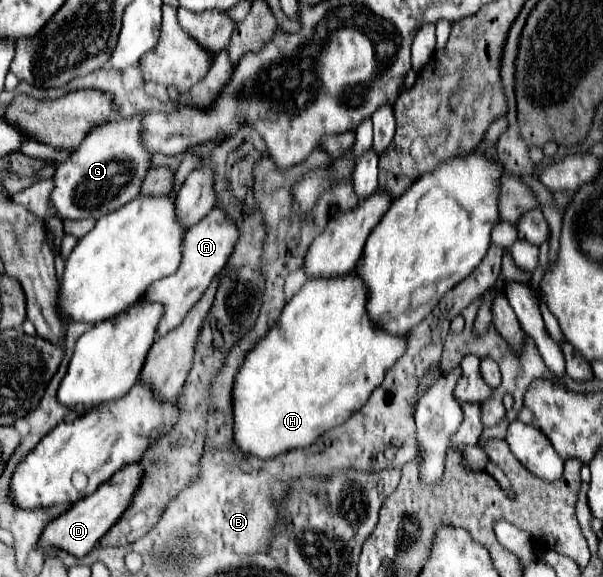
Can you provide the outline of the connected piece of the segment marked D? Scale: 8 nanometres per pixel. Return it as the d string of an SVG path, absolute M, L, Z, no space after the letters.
M137 463L117 471L107 483L103 483L103 487L99 487L99 491L95 491L95 495L89 495L87 499L77 501L67 513L59 515L57 519L53 519L47 525L43 535L41 535L39 549L53 545L53 547L65 549L67 553L71 553L75 557L85 557L99 543L99 539L123 517L123 513L127 511L127 507L133 501L133 495L141 487L143 473L145 473L143 465L137 467Z

